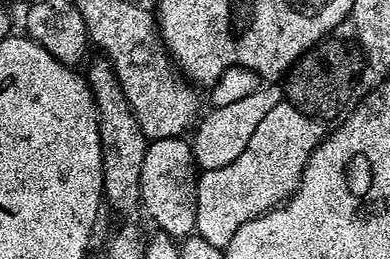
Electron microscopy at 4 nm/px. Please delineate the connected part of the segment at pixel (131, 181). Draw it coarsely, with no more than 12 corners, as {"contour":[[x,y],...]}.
{"contour":[[104,56],[84,70],[98,109],[102,192],[130,214],[141,203],[148,140]]}

